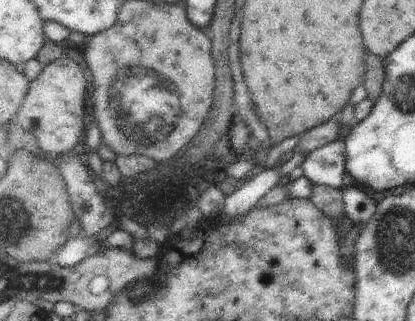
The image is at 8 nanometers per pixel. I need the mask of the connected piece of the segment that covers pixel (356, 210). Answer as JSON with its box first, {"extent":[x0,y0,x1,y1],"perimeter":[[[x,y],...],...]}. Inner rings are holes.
{"extent":[340,185,376,227],"perimeter":[[[356,185],[346,186],[340,189],[344,202],[344,214],[349,220],[363,227],[372,219],[376,204],[369,197],[368,190]]]}

